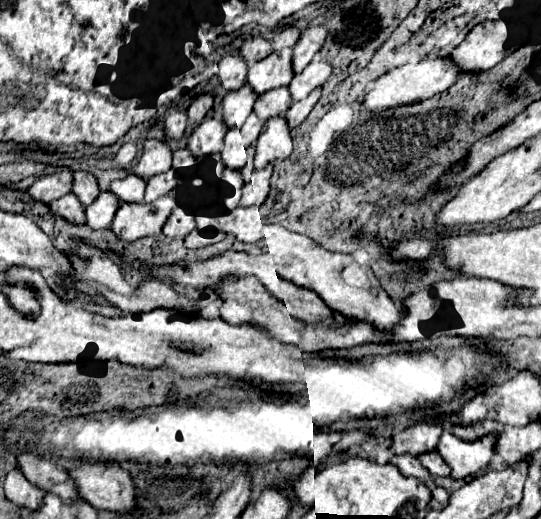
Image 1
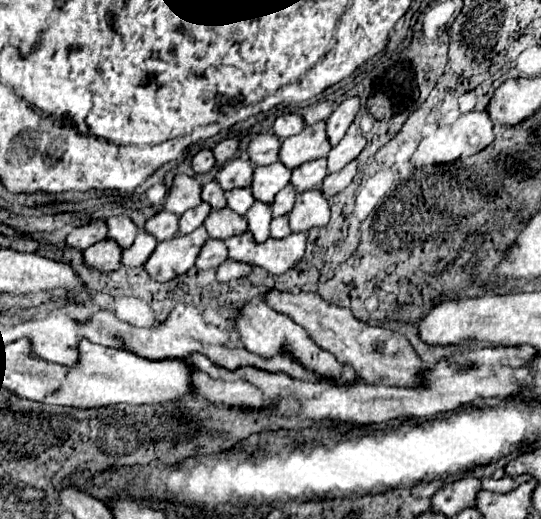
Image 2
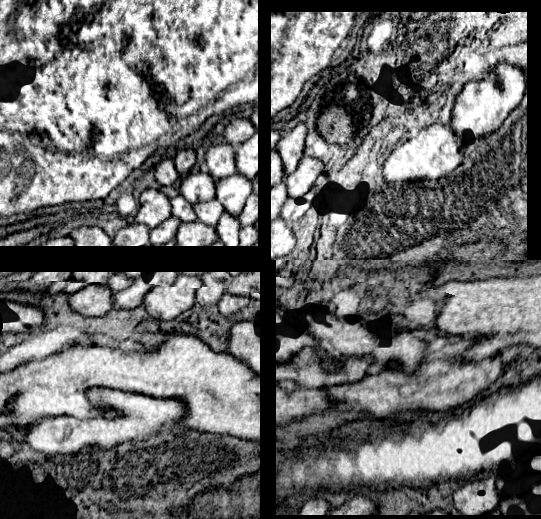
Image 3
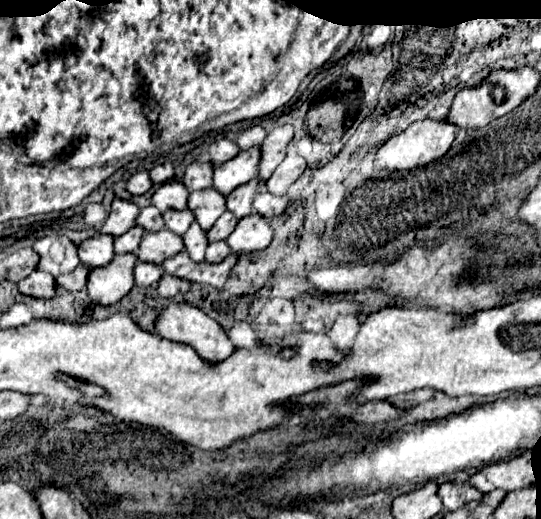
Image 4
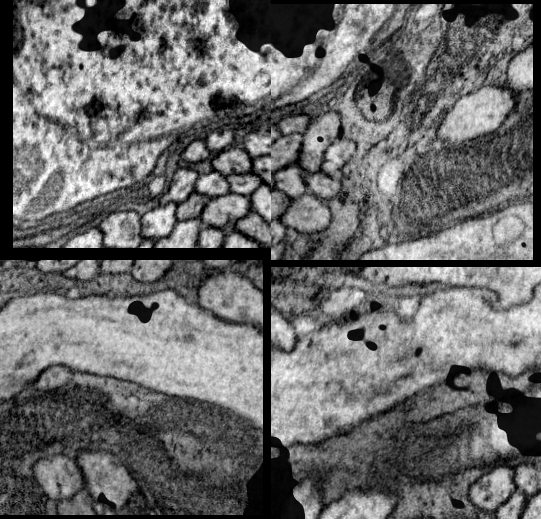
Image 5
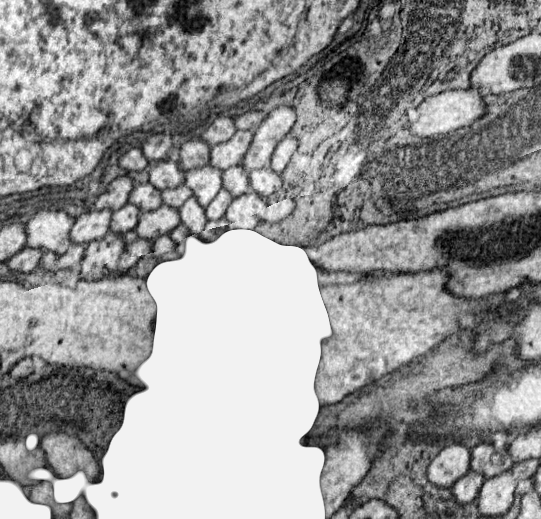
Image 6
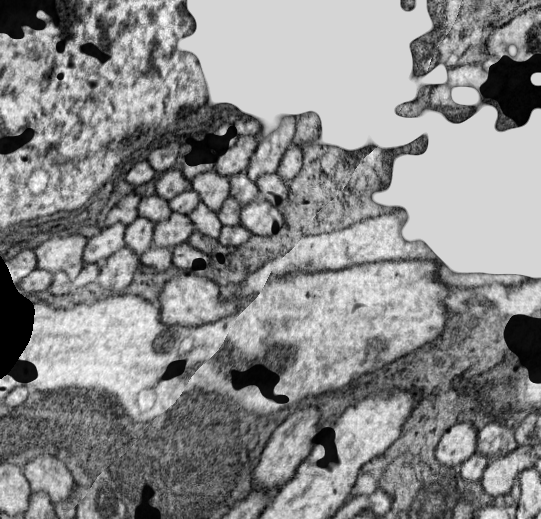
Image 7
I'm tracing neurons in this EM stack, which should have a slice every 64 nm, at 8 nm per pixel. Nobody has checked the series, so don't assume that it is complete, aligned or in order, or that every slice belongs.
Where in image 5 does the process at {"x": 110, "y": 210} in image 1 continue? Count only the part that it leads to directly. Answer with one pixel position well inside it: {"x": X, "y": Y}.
{"x": 123, "y": 264}

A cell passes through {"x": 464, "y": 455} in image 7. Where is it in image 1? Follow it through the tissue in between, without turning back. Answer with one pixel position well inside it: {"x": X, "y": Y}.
{"x": 423, "y": 438}

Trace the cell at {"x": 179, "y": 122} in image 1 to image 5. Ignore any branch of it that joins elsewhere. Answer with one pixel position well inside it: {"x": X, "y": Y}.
{"x": 196, "y": 152}

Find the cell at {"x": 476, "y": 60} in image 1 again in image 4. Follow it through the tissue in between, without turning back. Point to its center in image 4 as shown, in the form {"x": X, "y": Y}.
{"x": 503, "y": 91}

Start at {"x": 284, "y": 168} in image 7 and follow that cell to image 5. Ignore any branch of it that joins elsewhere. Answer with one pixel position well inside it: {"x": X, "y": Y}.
{"x": 344, "y": 148}

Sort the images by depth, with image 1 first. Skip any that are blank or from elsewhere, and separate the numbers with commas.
1, 2, 3, 4, 5, 6, 7

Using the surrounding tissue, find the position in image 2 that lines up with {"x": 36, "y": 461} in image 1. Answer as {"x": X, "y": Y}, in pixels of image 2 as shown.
{"x": 90, "y": 504}

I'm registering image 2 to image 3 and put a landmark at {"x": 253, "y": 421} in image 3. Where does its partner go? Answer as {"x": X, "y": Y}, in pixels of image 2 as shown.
{"x": 243, "y": 400}

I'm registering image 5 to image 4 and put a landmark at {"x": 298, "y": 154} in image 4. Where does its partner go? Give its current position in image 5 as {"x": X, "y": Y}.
{"x": 351, "y": 133}

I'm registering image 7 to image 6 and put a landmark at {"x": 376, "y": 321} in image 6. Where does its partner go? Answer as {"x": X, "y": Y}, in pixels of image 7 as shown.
{"x": 383, "y": 308}

